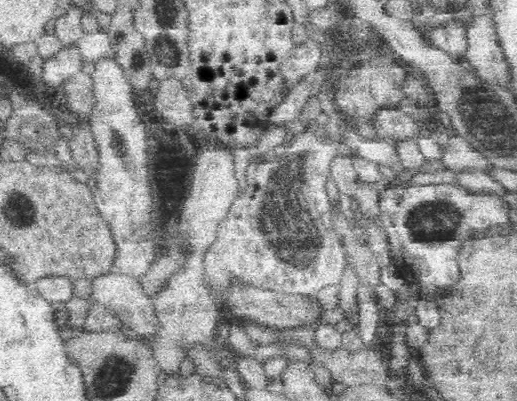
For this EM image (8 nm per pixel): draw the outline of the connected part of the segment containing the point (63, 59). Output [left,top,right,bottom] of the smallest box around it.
[41,47,83,89]

